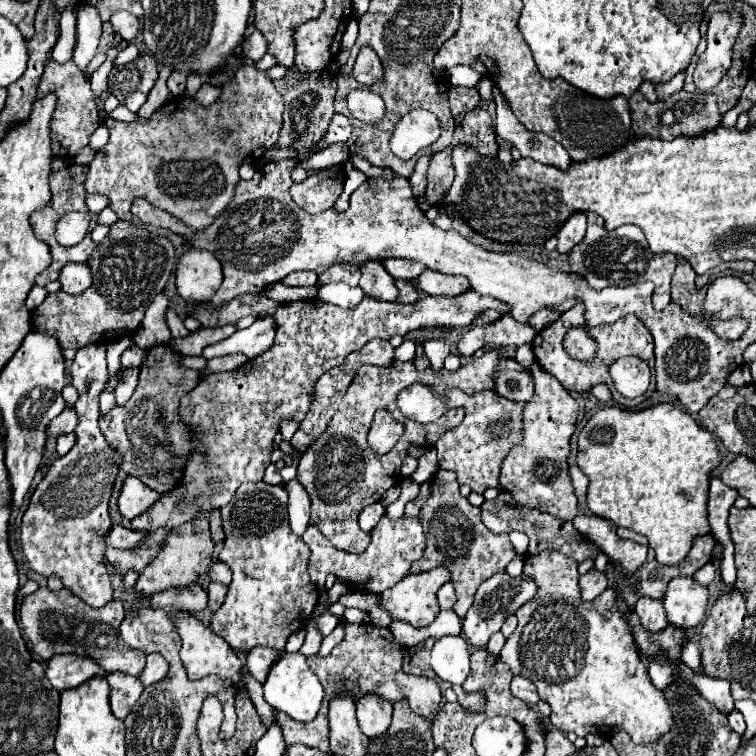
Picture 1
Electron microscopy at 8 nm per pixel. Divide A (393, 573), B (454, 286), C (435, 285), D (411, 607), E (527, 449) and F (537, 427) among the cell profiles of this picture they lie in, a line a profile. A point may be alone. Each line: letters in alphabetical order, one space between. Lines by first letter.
A
B C
D
E F

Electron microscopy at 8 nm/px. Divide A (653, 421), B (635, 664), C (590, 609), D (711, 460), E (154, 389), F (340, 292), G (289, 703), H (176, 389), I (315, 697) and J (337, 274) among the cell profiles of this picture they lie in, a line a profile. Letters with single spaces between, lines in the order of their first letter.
A D
B C
E H
F
G I
J

